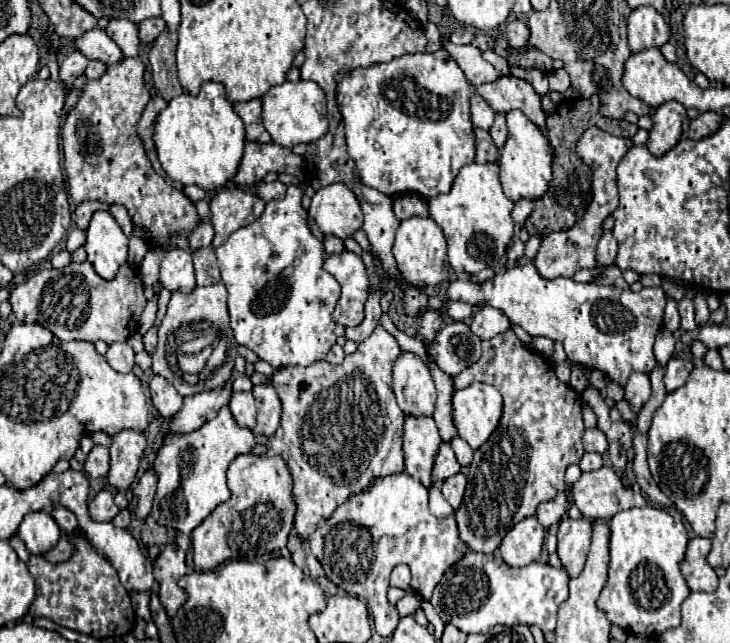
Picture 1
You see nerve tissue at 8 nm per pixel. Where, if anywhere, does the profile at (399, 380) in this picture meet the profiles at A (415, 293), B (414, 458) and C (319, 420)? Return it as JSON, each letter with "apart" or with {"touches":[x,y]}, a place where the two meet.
{"A":"apart","B":{"touches":[419,416]},"C":{"touches":[393,390]}}

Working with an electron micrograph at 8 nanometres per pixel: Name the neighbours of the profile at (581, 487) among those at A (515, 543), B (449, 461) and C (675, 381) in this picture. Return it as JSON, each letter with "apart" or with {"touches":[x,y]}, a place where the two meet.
{"A":"apart","B":"apart","C":"apart"}

